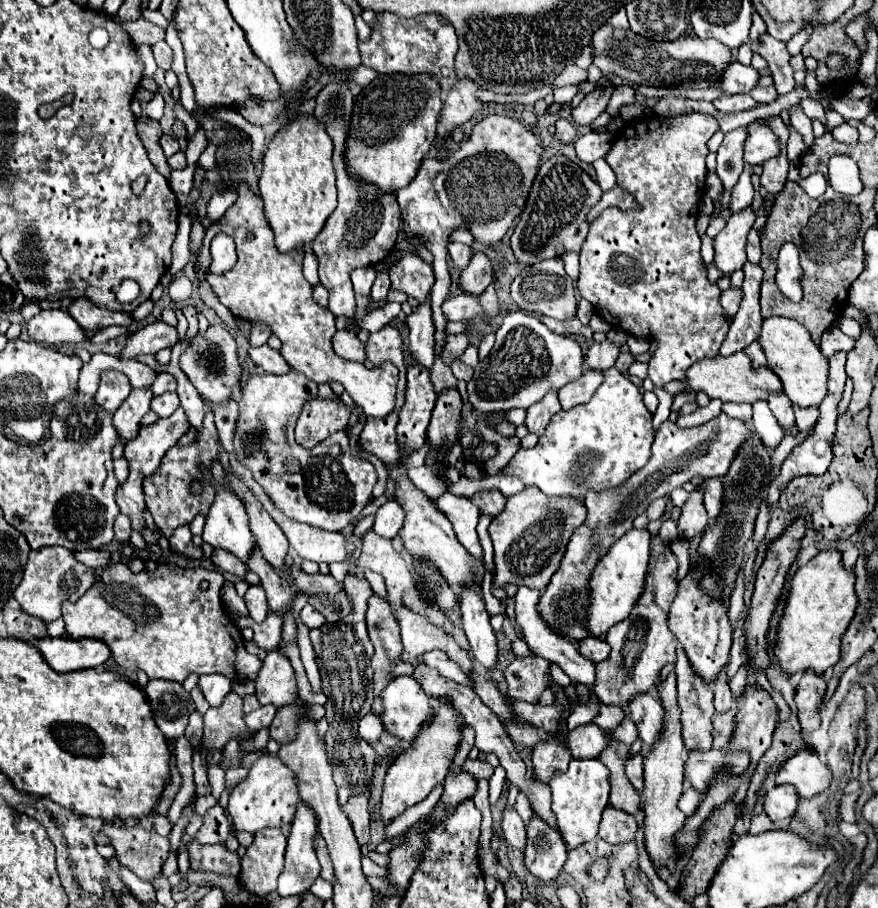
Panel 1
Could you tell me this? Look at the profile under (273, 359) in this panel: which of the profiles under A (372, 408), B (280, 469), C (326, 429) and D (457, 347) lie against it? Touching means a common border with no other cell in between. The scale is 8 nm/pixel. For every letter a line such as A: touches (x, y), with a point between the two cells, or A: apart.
A: touches (285, 359)
B: touches (274, 373)
C: apart
D: apart

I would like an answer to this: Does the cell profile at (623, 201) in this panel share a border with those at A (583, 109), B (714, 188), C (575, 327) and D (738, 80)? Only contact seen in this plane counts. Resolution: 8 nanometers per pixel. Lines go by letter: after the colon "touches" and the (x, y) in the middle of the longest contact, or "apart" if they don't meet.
A: apart
B: apart
C: apart
D: apart

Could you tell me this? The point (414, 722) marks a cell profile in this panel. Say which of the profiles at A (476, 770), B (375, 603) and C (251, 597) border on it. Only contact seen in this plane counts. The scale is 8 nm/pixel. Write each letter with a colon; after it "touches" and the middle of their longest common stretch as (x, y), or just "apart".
A: apart
B: touches (400, 675)
C: apart

